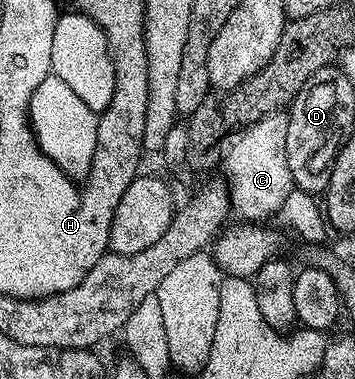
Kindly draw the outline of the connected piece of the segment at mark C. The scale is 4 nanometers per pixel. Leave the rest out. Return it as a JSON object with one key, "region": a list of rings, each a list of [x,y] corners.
{"region":[[[270,114],[254,122],[231,143],[225,155],[225,167],[231,173],[230,213],[247,224],[259,224],[262,218],[278,215],[293,189],[289,160],[285,156],[287,114]]]}

